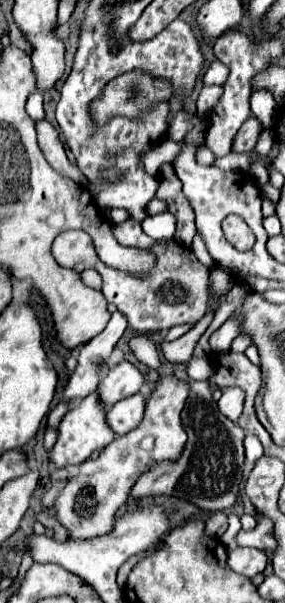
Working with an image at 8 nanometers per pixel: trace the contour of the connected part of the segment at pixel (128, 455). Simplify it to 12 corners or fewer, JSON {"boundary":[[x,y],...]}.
{"boundary":[[161,376],[141,424],[79,464],[55,512],[71,538],[111,530],[135,480],[177,462],[189,384]]}

